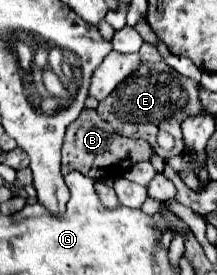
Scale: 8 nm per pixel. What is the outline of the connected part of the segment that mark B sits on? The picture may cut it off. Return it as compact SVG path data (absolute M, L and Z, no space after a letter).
M83 110L81 116L67 126L63 144L63 174L79 170L95 180L105 180L111 176L123 176L139 162L151 162L153 148L145 140L133 140L117 134L107 120L103 120L95 110Z

